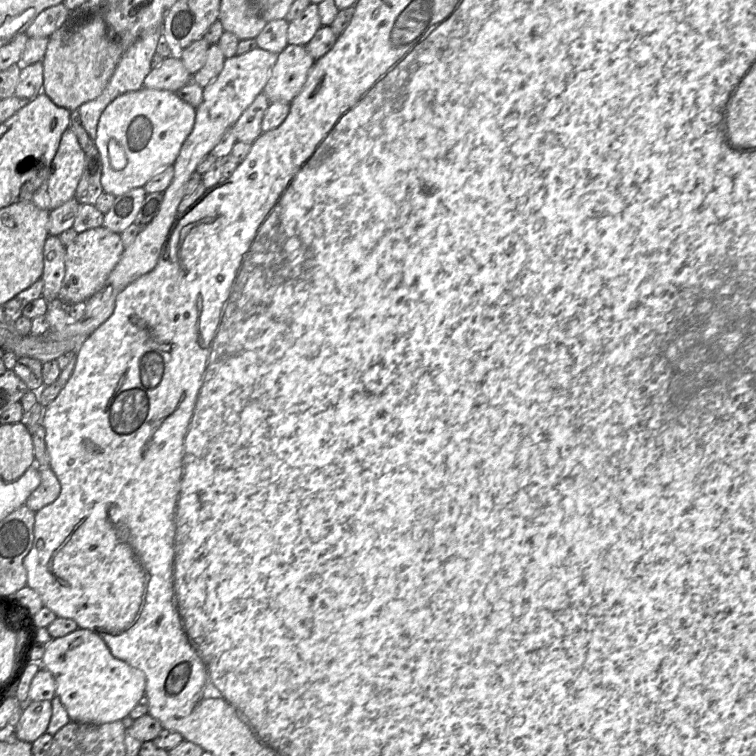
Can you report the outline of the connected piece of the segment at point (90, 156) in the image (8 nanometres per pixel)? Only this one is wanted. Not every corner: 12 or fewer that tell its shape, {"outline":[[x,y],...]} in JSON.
{"outline":[[78,111],[69,128],[85,153],[83,174],[74,199],[95,205],[104,193],[102,162]]}

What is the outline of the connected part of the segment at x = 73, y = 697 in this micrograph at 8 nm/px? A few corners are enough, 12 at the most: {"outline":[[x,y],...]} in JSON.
{"outline":[[77,628],[45,646],[70,721],[122,720],[143,672]]}

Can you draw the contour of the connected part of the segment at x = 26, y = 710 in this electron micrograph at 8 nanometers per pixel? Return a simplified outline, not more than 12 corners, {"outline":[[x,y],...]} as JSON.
{"outline":[[51,701],[21,705],[19,740],[33,743],[46,733]]}

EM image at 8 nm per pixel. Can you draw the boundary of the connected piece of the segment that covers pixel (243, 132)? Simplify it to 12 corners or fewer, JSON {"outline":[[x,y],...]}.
{"outline":[[260,93],[233,125],[237,141],[261,136],[270,101]]}

